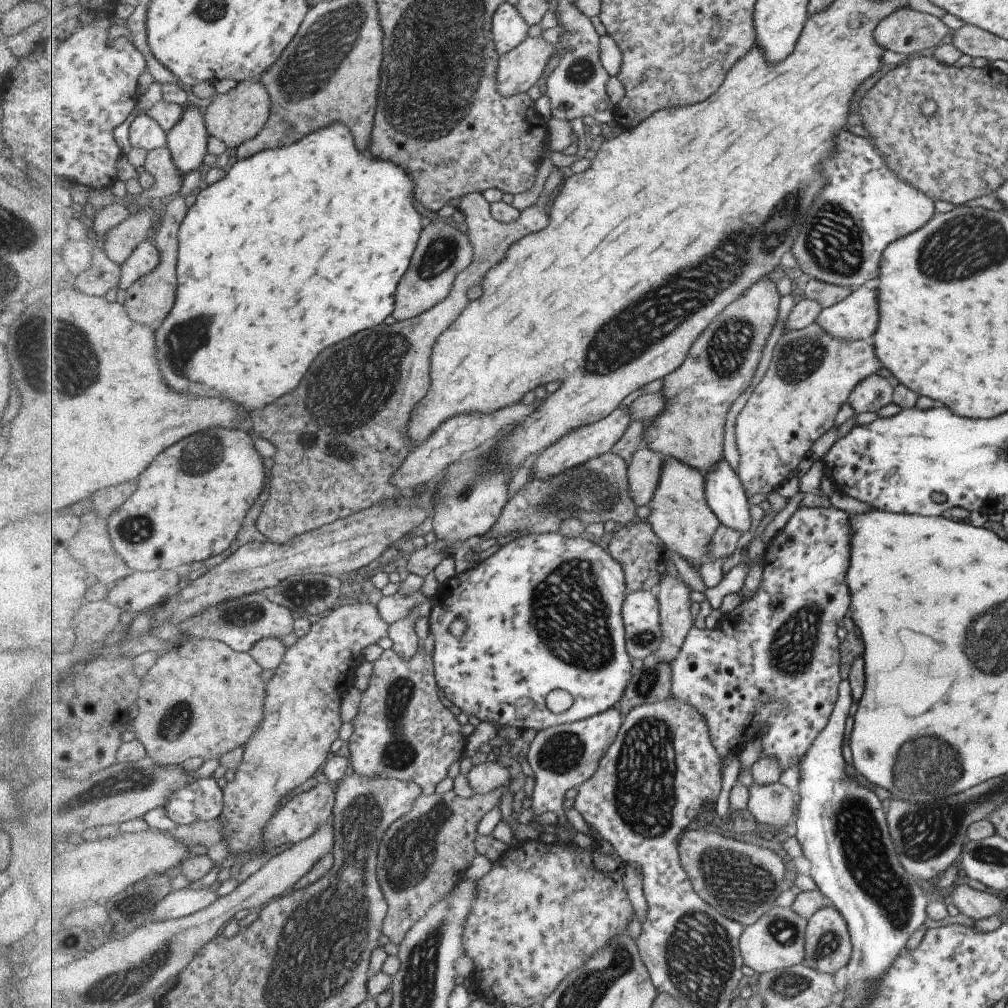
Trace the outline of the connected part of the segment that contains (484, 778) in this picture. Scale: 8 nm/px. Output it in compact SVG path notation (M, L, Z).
M496 761L473 767L467 777L470 779L472 788L480 794L494 792L512 782L510 770Z

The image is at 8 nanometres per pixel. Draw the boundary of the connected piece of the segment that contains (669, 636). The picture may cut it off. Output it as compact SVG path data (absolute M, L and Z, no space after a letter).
M672 566L658 586L665 639L656 654L664 663L674 664L678 660L686 639L695 627L692 614L693 590L682 581Z

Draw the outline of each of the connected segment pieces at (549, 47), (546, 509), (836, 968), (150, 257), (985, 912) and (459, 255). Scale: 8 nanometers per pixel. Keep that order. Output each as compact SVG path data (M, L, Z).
M535 37L529 38L510 54L502 55L498 75L499 91L506 97L530 92L544 76L546 66L556 52L560 53L558 44Z
M606 453L605 455L599 456L590 462L587 462L584 466L579 466L564 474L558 475L549 481L540 481L534 479L526 484L512 498L507 504L502 518L496 523L496 526L489 532L488 535L484 536L487 538L496 537L497 540L510 536L512 532L516 533L514 536L520 538L530 533L551 533L558 532L560 530L560 524L566 520L566 518L578 518L586 524L586 526L593 522L610 522L614 520L619 526L626 526L630 523L636 522L636 508L637 501L633 499L632 488L629 481L629 464L623 455L619 453Z
M834 906L818 909L809 918L804 964L816 972L838 976L851 954L852 943L844 917Z
M150 240L144 241L121 267L120 288L128 290L143 276L150 274L160 266L162 255L160 249Z
M968 885L956 886L951 897L959 912L974 920L982 920L1000 914L1002 905L1005 903L994 894L977 891Z
M446 222L428 225L422 233L421 242L413 256L410 270L405 274L405 278L401 280L397 292L397 307L393 316L398 321L416 319L432 310L432 308L437 307L438 304L452 294L457 284L458 275L465 271L473 263L474 259L476 259L476 249L470 240L468 232L464 233L458 226L452 226L452 224L446 224Z

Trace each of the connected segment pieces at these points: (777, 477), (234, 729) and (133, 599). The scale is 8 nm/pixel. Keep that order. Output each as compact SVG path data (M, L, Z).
M815 322L808 328L783 334L774 350L774 357L763 379L755 388L735 424L741 461L739 470L750 496L770 495L786 480L798 474L804 458L811 456L811 446L832 428L838 408L849 400L857 384L883 368L872 342L865 340L839 341L825 333Z
M204 639L201 641L190 641L183 645L178 645L176 648L162 655L157 663L154 664L143 678L139 704L137 706L137 715L134 720L134 730L137 733L137 738L140 739L148 749L149 756L161 765L180 767L186 760L190 758L203 758L204 760L212 760L212 758L222 758L222 754L236 750L238 746L243 746L246 749L247 744L253 736L257 734L257 728L265 722L265 708L268 706L268 681L264 680L264 667L256 660L251 651L238 652L235 651L229 644L218 639Z
M159 570L144 574L134 571L107 592L107 600L124 611L142 613L160 604L162 596L178 588L180 576L175 571Z

